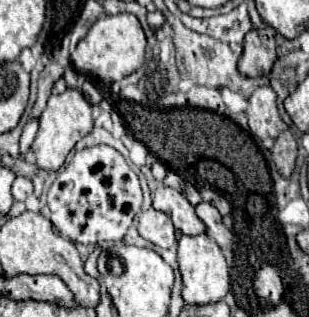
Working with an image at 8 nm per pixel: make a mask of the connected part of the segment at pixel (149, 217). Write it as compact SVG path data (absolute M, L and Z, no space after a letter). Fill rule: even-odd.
M156 209L144 211L138 221L138 231L144 239L152 241L154 245L158 245L162 249L170 249L176 245L172 219L162 211L156 211Z

